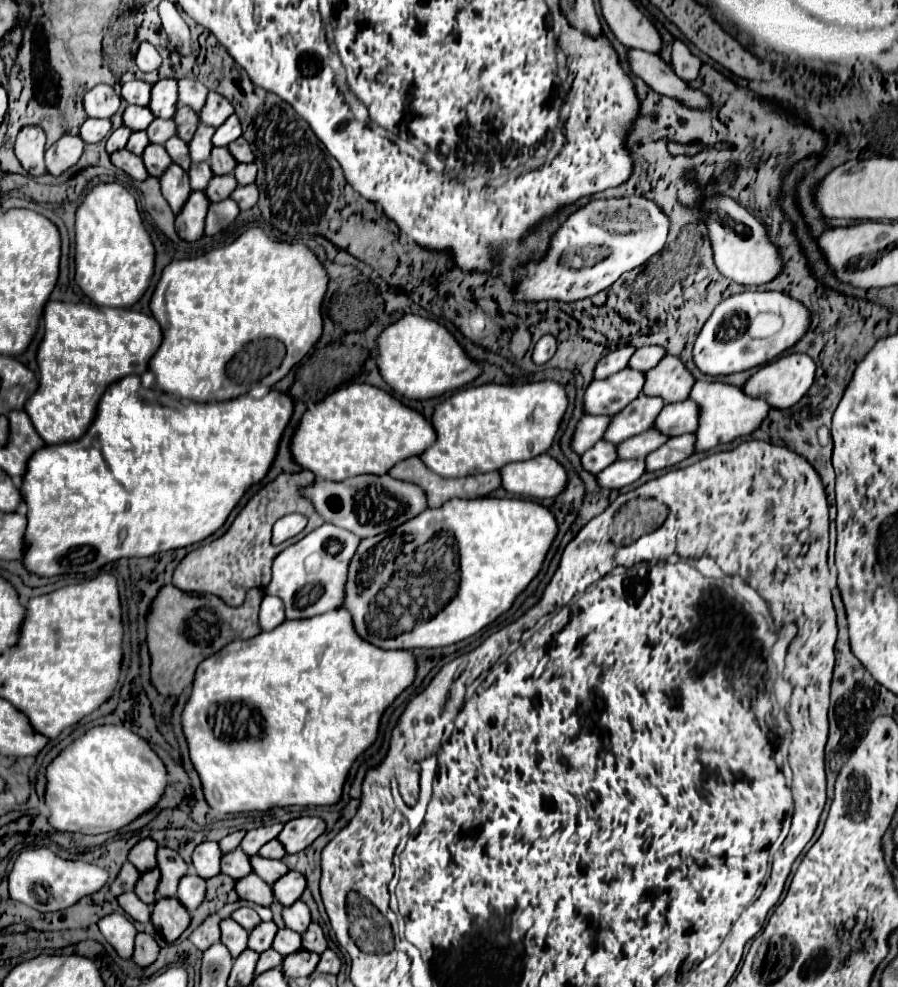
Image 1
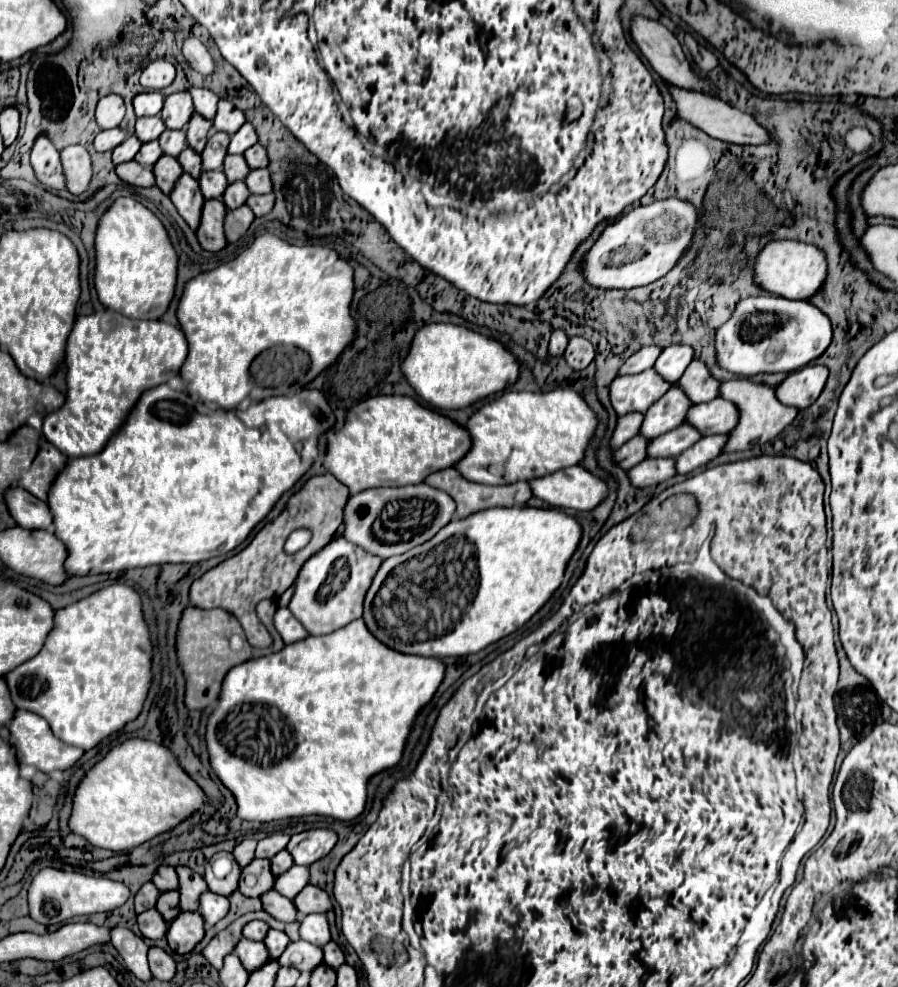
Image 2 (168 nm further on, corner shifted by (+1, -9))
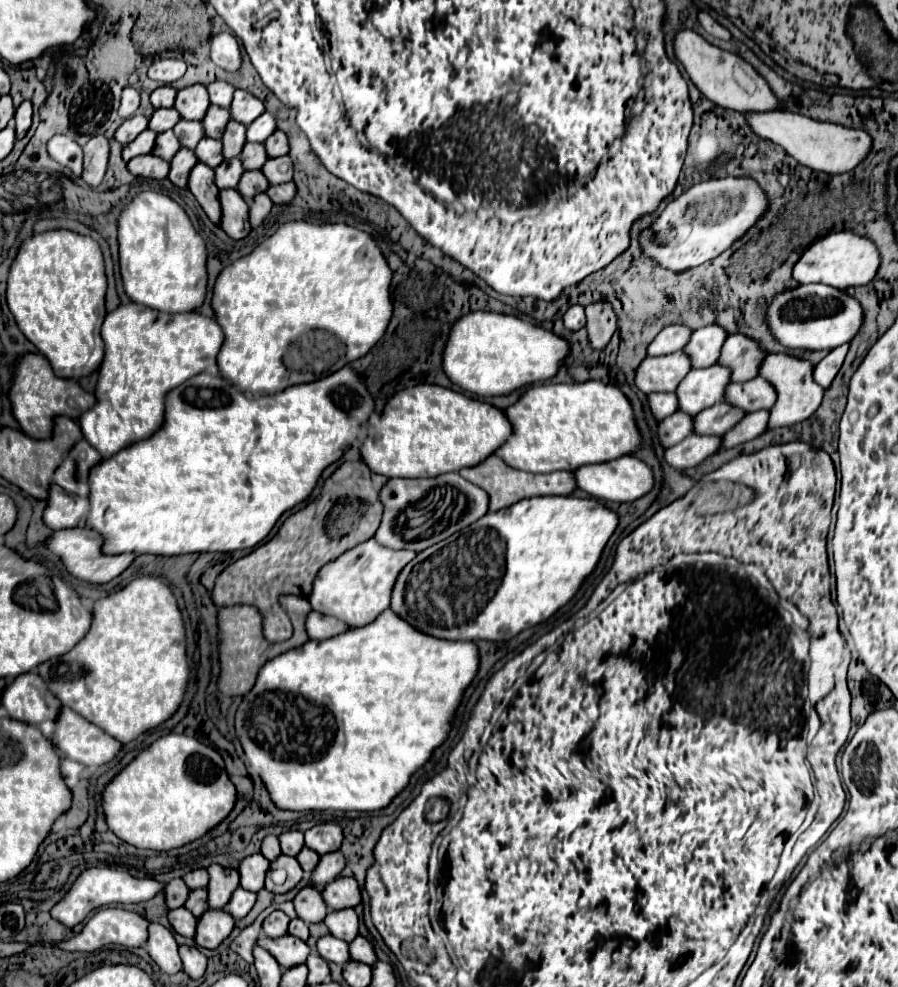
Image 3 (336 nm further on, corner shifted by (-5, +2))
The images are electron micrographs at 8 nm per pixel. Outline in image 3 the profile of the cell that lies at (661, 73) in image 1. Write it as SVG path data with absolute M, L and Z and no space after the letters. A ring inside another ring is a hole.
M788 110L746 112L744 120L756 136L782 146L800 164L812 170L826 172L826 174L850 172L854 166L858 166L866 158L872 146L872 138L866 130L854 130L854 128L844 128L840 124L818 122L796 112L788 112Z

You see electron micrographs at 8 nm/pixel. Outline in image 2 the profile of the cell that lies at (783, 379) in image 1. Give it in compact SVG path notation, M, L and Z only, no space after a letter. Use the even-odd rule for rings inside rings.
M806 365L796 373L790 373L778 387L776 395L782 403L794 405L798 409L810 407L822 393L828 379L828 367L824 365Z

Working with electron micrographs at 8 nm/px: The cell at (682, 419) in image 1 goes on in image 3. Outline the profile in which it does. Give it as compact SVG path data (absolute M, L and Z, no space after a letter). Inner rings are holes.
M752 378L742 384L730 384L724 392L724 402L742 408L744 414L766 410L774 404L776 392L764 378Z

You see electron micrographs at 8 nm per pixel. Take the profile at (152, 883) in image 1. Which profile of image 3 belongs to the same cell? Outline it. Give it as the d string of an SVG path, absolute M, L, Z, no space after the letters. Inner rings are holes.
M200 888L200 890L190 890L188 894L188 900L184 902L184 908L188 912L192 912L196 918L204 914L206 910L206 888Z

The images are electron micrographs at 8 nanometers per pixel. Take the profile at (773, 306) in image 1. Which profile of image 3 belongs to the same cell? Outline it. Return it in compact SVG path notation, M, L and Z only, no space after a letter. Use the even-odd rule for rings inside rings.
M806 284L792 290L776 292L764 308L764 322L774 336L788 350L834 350L852 340L862 324L860 304L846 292L826 284Z

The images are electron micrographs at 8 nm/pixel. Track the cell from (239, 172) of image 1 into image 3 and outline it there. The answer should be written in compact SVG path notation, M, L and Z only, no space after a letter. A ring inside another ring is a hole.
M288 156L282 158L268 158L268 162L262 166L264 176L270 184L282 184L292 180L292 162Z

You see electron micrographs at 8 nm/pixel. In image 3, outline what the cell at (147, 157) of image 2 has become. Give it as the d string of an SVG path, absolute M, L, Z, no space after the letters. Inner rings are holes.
M172 130L168 132L162 132L156 136L156 142L154 142L154 156L160 156L164 160L172 160L172 156L180 150L180 142L178 138L174 136Z

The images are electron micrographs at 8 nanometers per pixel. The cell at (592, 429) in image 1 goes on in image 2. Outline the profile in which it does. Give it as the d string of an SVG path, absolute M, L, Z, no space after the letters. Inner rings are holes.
M628 413L628 415L620 417L614 439L612 439L612 447L616 449L616 447L624 445L626 441L630 441L632 437L636 437L640 433L642 421L644 421L644 413Z

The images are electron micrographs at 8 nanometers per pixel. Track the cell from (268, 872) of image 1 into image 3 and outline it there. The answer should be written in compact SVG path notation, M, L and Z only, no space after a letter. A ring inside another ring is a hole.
M330 852L330 854L320 856L320 860L318 860L314 872L310 874L310 884L312 884L316 890L318 890L318 886L328 884L330 880L334 880L334 878L340 874L340 870L344 868L342 864L344 864L344 858L342 858L340 852Z

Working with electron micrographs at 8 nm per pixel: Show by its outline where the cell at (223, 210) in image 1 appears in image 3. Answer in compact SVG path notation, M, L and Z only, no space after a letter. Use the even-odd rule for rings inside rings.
M266 194L254 196L252 206L250 206L250 226L252 226L252 228L260 226L262 220L268 216L270 208L272 208L272 200L270 200Z

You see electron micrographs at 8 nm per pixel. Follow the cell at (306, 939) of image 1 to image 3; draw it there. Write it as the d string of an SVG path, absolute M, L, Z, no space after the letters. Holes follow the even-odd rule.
M356 936L352 942L348 942L348 948L350 948L350 958L352 958L352 960L364 962L364 964L372 964L372 962L376 962L372 944L370 944L366 938Z

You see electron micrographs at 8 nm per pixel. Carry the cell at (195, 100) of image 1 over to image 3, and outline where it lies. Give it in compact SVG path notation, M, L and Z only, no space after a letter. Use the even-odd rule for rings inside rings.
M216 80L212 84L208 84L208 94L210 94L210 102L228 108L232 102L232 94L234 94L234 86L230 86L228 82Z

